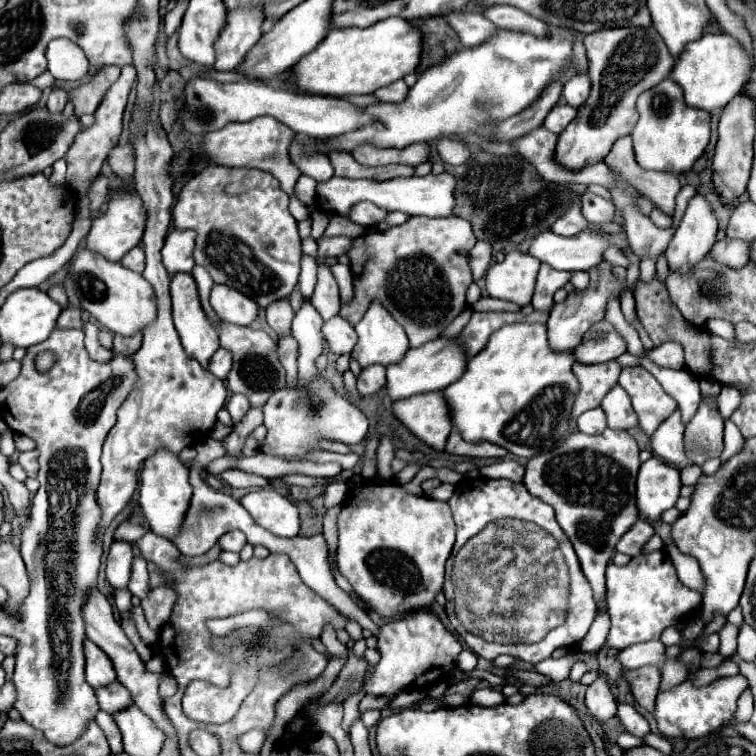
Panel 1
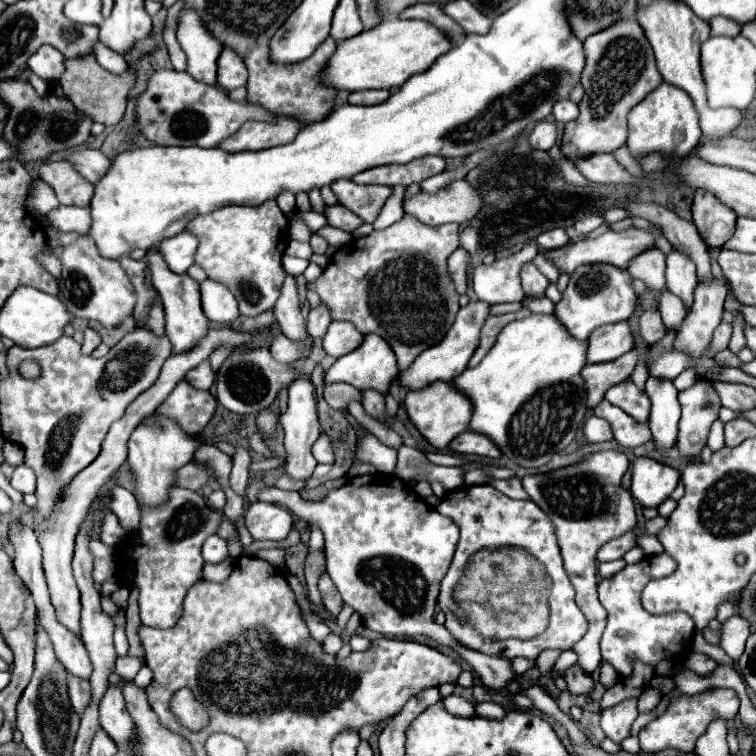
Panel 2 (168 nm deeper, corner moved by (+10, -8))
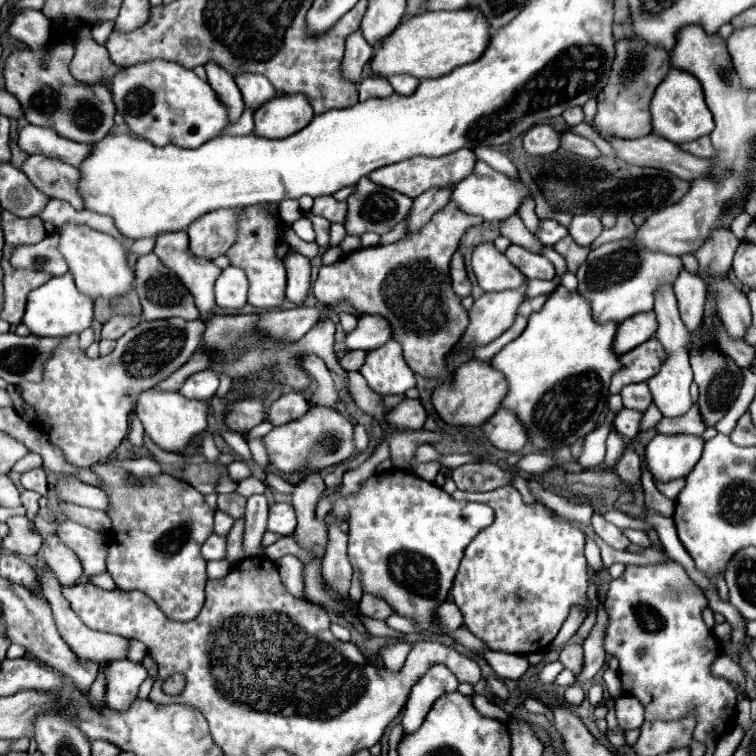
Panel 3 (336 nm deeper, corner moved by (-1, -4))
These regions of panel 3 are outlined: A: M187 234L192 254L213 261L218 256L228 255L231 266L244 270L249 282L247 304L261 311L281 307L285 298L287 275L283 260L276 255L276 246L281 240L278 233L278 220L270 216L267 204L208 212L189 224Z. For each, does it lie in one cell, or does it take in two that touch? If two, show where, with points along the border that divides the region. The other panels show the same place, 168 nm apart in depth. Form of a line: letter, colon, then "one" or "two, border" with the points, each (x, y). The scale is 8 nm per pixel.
A: two, border (241, 208), (236, 238), (227, 250), (227, 254)

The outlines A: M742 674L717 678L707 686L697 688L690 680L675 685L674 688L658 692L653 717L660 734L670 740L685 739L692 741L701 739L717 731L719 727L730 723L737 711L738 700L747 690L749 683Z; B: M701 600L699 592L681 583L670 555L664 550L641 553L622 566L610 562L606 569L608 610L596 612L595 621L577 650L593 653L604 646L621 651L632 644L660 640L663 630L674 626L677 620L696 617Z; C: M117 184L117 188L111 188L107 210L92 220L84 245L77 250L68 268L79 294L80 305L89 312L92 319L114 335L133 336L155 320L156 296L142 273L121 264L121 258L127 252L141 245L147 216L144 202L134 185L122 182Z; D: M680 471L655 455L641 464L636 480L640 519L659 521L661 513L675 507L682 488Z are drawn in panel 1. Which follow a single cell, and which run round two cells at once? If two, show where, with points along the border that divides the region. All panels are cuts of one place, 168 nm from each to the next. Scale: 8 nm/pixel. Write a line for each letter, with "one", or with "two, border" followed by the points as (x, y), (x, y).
A: one
B: two, border (607, 611), (609, 629), (603, 645)
C: two, border (83, 245), (99, 252), (109, 260), (120, 261)
D: one

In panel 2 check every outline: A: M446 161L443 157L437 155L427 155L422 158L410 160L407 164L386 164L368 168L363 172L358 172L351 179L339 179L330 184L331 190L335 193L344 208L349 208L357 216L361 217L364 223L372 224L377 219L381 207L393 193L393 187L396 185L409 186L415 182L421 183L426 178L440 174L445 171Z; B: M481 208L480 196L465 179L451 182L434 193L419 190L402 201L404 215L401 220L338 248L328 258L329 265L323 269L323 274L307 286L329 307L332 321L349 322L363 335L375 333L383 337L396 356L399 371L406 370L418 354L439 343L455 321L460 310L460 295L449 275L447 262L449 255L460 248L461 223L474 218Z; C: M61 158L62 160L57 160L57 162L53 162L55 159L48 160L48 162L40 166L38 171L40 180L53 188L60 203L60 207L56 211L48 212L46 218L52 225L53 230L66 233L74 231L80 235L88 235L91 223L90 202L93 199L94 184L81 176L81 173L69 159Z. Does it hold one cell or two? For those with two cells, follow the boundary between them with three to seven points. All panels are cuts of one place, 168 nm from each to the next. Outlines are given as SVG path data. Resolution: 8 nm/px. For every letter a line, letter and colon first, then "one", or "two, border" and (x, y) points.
A: two, border (349, 179), (356, 183), (381, 183), (392, 187)
B: two, border (404, 215), (412, 215), (429, 226), (449, 222), (460, 224)
C: two, border (60, 205), (75, 206), (89, 207)

